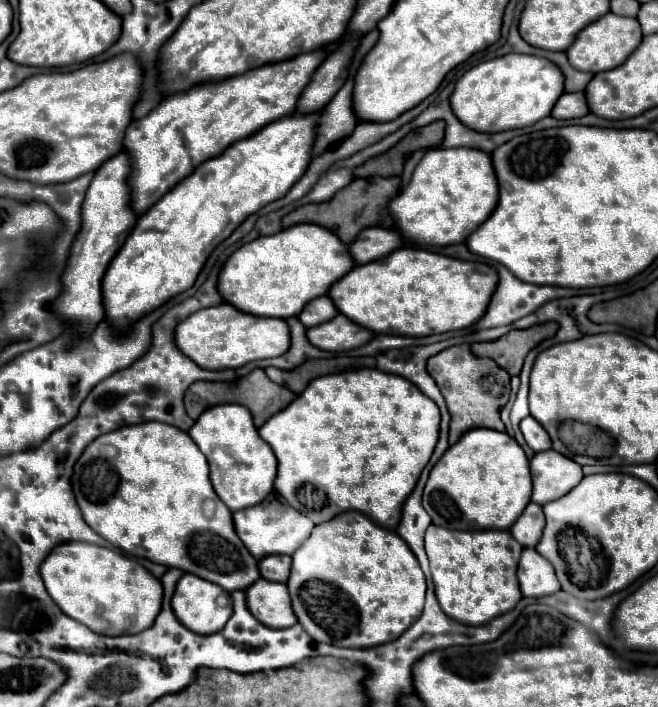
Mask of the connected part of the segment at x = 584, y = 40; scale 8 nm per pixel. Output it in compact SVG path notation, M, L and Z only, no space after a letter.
M612 12L604 14L602 18L598 18L596 22L588 24L574 40L574 44L566 50L568 62L572 64L572 68L580 70L580 72L606 72L612 70L616 66L620 66L642 42L642 30L638 26L636 18L626 18L626 16L616 16Z

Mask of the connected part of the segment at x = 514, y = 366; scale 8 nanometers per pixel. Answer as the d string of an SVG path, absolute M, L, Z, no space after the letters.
M546 322L546 324L526 328L526 330L510 330L506 336L498 338L498 340L472 344L472 352L476 356L492 358L502 368L506 368L510 372L510 376L516 376L522 370L526 354L534 346L538 346L542 340L552 338L558 332L558 328L560 326L556 322Z

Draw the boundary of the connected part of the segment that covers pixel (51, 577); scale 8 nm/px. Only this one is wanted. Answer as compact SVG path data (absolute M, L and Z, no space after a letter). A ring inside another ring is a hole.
M58 544L42 562L40 574L50 598L60 610L86 624L94 622L94 630L110 636L138 634L154 624L162 604L162 584L144 566L118 554L116 550L86 544ZM90 616L90 618L88 618Z

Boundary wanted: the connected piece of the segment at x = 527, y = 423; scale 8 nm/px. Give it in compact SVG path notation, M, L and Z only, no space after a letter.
M526 416L526 418L520 422L520 430L522 430L528 446L530 446L534 452L542 452L542 450L550 450L550 448L552 448L552 442L550 442L548 432L546 432L532 416Z

